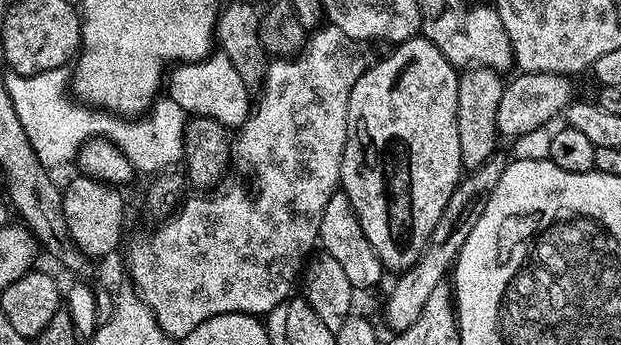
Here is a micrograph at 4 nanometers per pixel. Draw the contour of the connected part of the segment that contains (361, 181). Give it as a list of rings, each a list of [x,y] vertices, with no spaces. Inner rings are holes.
[[[416,37],[406,39],[402,45],[396,46],[392,55],[384,57],[380,63],[372,62],[368,70],[364,71],[360,79],[355,82],[355,88],[349,93],[349,113],[347,114],[347,140],[341,161],[339,182],[342,190],[347,192],[349,201],[361,221],[361,229],[365,237],[369,237],[369,245],[379,254],[379,260],[384,263],[388,272],[402,273],[416,263],[421,256],[429,237],[433,233],[433,225],[437,217],[441,217],[443,207],[449,205],[449,197],[461,178],[461,164],[459,161],[459,142],[457,141],[457,85],[460,72],[446,62],[441,49],[430,46],[426,39]]]

